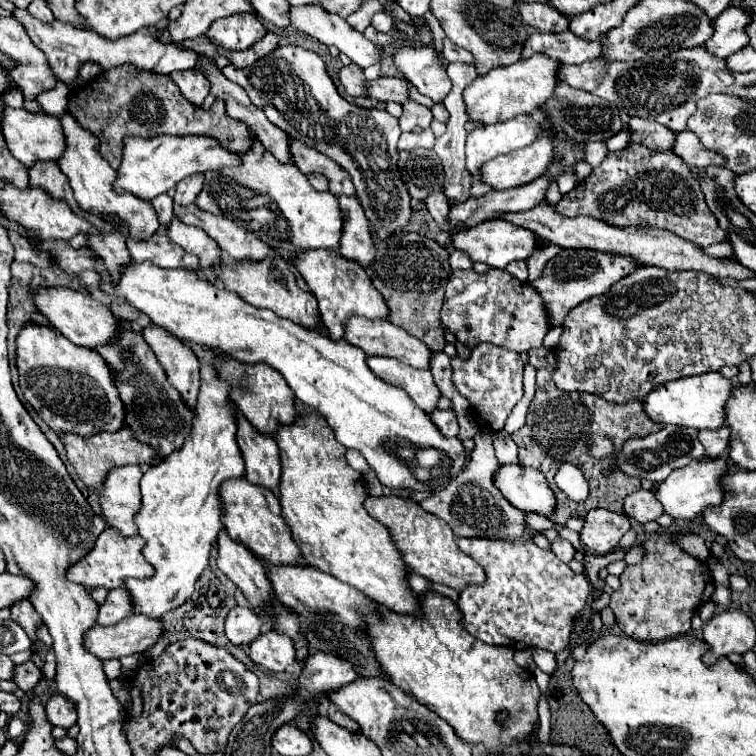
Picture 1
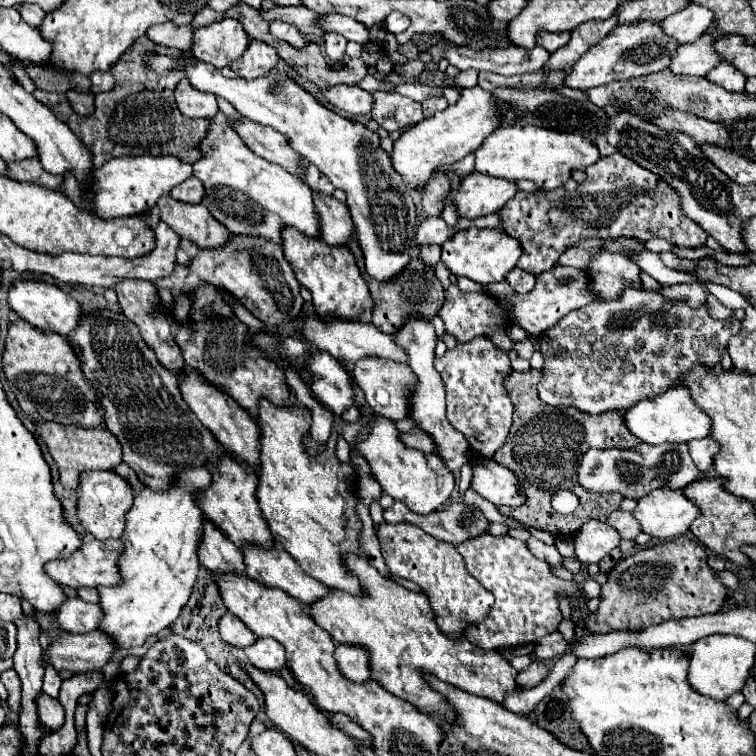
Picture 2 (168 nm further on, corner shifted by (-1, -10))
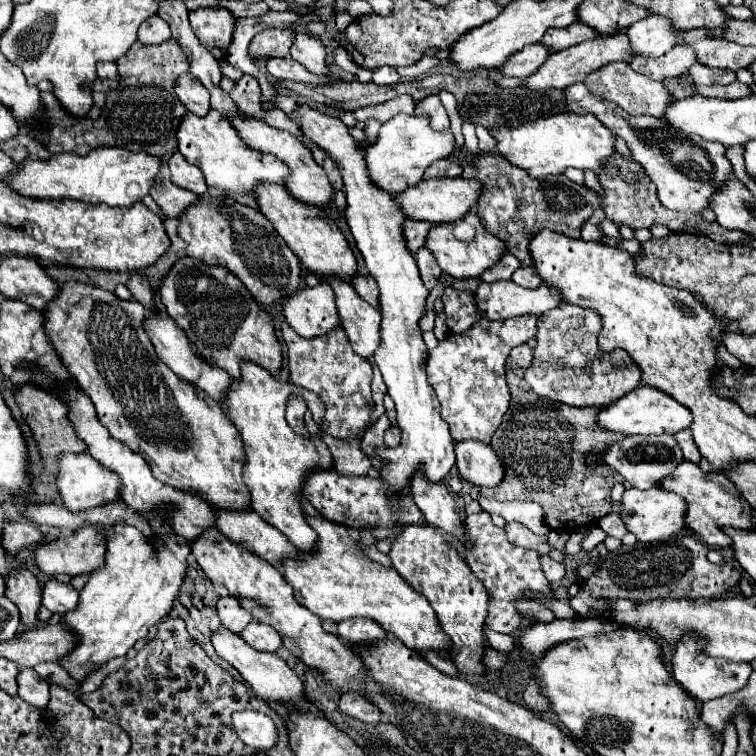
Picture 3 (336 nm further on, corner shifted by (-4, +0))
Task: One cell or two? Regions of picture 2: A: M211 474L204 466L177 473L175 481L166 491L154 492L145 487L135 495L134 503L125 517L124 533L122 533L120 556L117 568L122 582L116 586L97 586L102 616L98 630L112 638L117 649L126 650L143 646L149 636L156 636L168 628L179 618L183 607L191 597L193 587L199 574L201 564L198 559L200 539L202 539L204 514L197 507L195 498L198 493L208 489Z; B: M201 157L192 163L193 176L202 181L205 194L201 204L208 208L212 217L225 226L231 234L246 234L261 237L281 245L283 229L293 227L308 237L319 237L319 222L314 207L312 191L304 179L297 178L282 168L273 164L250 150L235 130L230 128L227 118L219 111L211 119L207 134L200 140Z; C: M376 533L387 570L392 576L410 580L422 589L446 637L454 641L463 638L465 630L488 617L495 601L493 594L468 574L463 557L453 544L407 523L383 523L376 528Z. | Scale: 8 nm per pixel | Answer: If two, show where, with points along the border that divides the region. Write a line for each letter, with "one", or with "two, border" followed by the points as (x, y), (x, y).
A: one
B: one
C: one

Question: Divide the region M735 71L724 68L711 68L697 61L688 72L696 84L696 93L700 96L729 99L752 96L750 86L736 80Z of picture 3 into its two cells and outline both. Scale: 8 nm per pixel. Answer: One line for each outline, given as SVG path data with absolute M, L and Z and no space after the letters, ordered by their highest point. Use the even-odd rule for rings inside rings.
M697 61L688 72L694 80L694 84L698 85L726 85L736 80L735 71L724 70L724 68L711 68L706 64Z
M734 80L731 84L726 85L698 85L696 93L700 96L708 96L713 98L729 99L746 98L752 96L751 88L743 82Z

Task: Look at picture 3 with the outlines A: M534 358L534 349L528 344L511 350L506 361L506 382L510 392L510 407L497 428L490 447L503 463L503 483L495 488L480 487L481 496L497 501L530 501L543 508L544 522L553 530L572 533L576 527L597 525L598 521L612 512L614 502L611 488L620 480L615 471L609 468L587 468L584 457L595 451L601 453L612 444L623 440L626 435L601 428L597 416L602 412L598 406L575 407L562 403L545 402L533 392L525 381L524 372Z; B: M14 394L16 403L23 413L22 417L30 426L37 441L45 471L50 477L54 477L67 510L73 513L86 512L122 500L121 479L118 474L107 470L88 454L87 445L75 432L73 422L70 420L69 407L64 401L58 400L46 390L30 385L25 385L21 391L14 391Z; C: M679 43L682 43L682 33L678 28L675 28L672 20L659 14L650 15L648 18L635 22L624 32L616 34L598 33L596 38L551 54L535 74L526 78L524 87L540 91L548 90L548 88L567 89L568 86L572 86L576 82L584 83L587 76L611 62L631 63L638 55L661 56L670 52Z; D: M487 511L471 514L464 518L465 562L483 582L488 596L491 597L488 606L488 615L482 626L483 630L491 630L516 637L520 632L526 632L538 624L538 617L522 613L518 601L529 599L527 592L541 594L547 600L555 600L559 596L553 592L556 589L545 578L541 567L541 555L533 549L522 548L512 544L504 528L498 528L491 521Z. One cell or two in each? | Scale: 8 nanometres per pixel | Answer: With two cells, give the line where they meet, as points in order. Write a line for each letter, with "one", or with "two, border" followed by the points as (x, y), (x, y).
A: one
B: two, border (87, 452), (63, 453), (58, 458), (58, 468), (54, 477)
C: two, border (626, 30), (630, 48), (637, 55)
D: one

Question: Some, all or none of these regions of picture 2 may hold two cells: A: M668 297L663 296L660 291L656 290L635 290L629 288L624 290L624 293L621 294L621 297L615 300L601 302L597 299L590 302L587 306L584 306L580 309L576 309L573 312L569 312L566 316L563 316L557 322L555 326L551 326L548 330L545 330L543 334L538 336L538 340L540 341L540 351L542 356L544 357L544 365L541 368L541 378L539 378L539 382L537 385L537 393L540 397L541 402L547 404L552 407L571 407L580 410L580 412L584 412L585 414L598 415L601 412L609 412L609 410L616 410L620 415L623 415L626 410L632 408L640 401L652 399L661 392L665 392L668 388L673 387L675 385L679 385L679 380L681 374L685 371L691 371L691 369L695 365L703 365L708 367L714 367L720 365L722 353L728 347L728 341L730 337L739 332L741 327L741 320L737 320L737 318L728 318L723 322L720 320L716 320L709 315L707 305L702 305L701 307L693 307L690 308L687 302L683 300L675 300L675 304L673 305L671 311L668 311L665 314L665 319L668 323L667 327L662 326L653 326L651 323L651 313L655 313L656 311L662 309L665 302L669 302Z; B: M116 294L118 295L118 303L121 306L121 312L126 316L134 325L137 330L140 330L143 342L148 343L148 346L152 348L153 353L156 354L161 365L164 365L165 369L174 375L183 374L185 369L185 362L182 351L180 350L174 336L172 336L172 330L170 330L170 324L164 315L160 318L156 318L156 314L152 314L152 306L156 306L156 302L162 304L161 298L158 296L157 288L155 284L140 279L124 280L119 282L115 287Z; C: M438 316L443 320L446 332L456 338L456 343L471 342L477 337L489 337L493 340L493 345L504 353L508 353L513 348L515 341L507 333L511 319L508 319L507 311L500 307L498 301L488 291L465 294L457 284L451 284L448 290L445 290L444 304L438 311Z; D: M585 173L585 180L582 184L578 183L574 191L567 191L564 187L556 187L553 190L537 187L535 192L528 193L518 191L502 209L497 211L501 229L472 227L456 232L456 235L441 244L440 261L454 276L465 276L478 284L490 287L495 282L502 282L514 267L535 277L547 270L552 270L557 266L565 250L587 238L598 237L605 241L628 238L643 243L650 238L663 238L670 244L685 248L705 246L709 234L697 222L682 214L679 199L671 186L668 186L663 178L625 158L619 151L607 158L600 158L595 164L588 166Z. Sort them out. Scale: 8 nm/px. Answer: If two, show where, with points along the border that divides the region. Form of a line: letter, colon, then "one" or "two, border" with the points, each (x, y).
A: one
B: one
C: one
D: two, border (500, 229), (519, 243), (520, 256), (515, 264), (516, 266)

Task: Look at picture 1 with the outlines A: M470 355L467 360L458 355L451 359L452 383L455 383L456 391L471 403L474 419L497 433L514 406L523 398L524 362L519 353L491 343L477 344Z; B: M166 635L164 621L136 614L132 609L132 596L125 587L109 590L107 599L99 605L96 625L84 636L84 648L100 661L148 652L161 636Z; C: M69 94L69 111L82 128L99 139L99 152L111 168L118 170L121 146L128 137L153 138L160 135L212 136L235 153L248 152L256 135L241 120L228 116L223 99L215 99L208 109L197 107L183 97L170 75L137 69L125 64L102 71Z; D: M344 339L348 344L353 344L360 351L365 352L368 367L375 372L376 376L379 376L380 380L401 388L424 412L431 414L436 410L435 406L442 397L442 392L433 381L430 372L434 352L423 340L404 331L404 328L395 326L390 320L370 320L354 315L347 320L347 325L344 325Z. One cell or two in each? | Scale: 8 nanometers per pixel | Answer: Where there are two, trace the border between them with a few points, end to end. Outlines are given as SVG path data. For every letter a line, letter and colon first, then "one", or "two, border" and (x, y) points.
A: one
B: two, border (135, 614), (132, 613), (116, 623), (96, 625)
C: one
D: two, border (367, 357), (371, 355), (395, 357), (413, 367), (430, 370)

